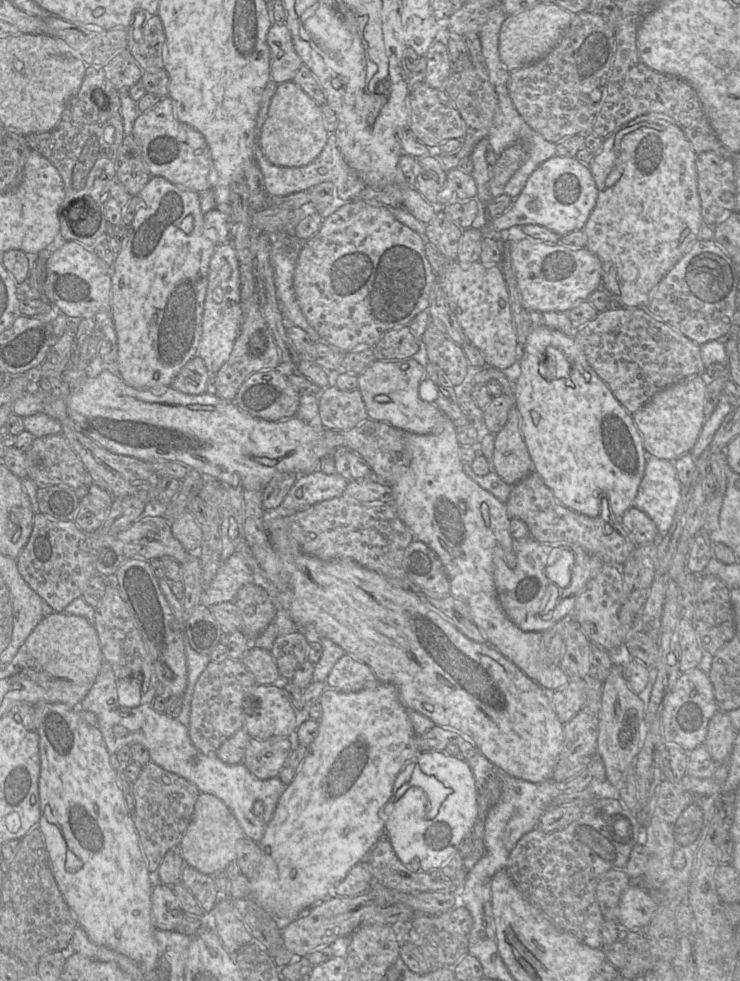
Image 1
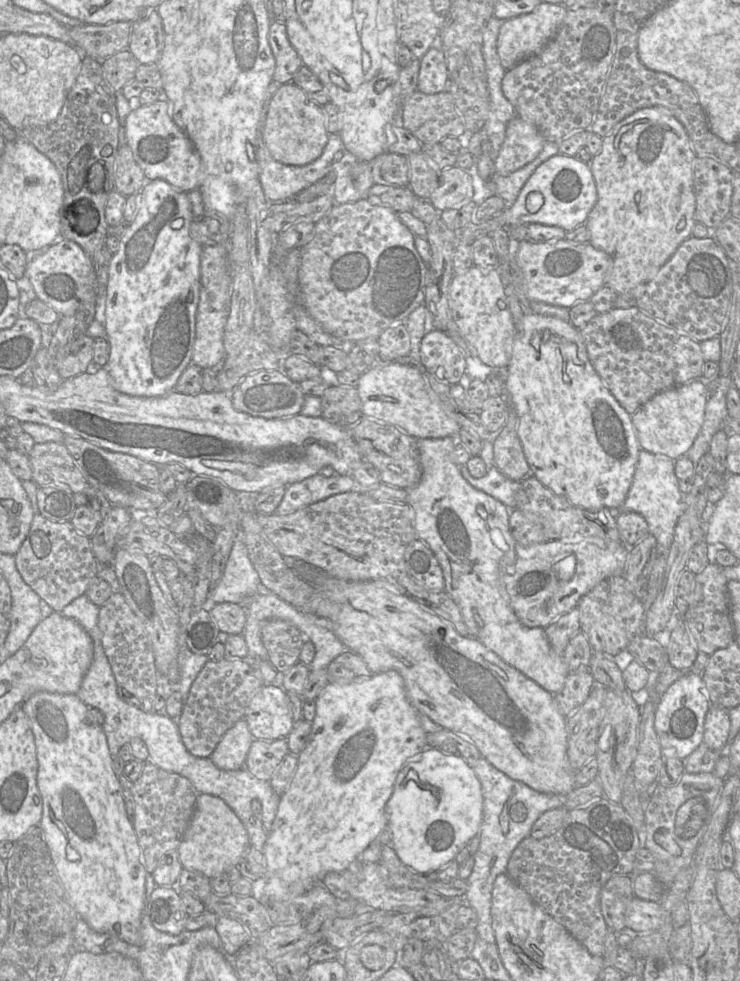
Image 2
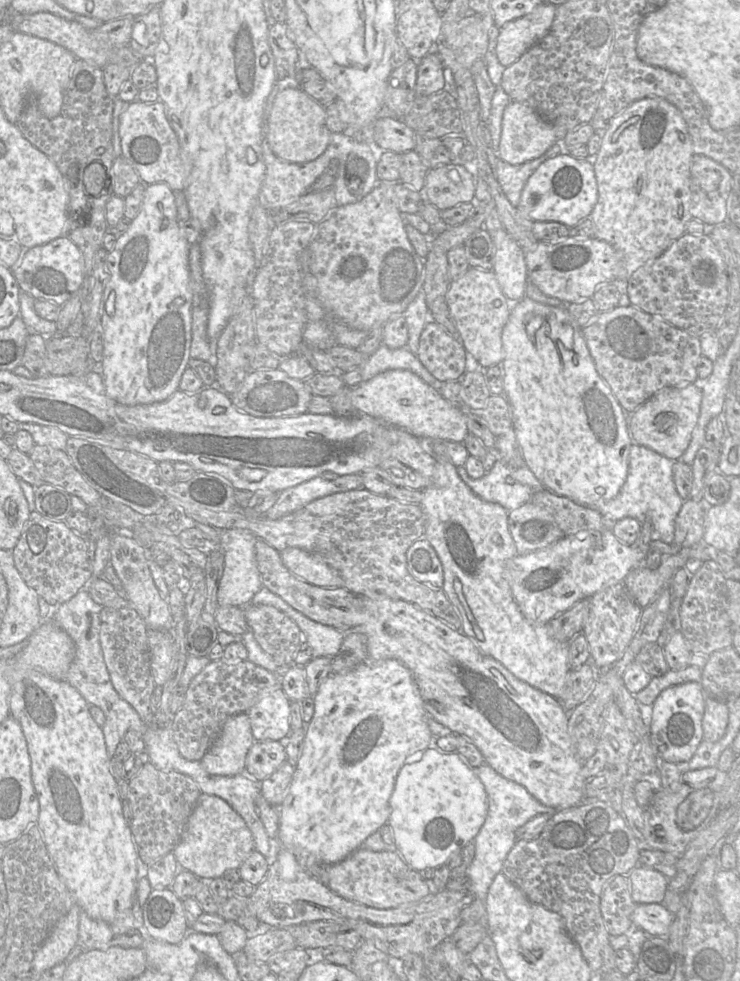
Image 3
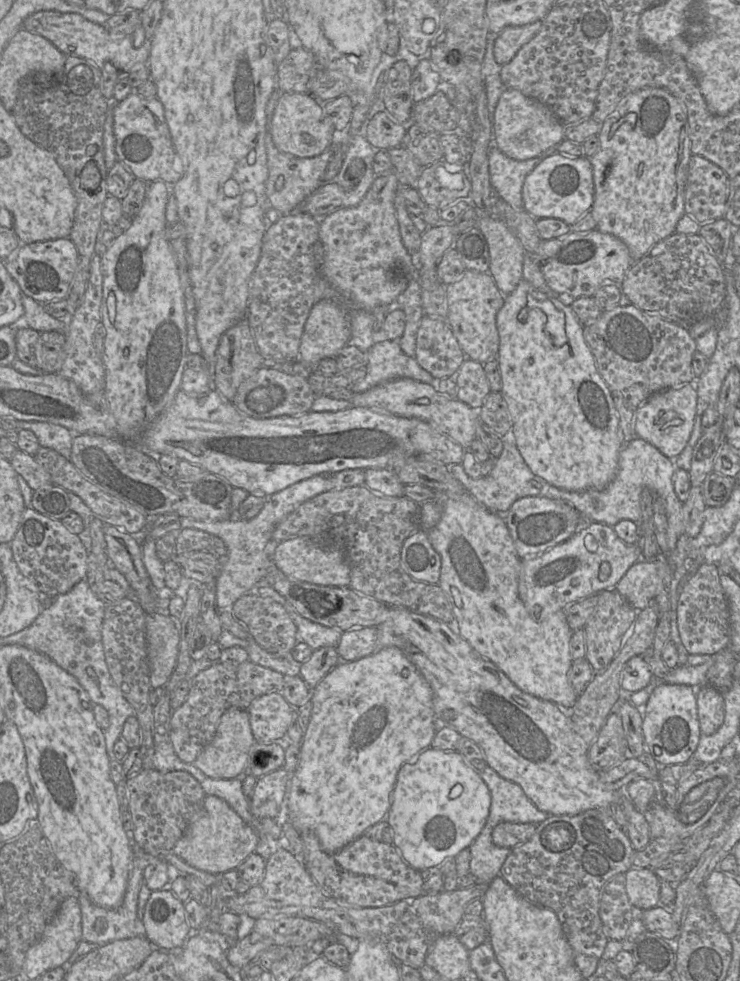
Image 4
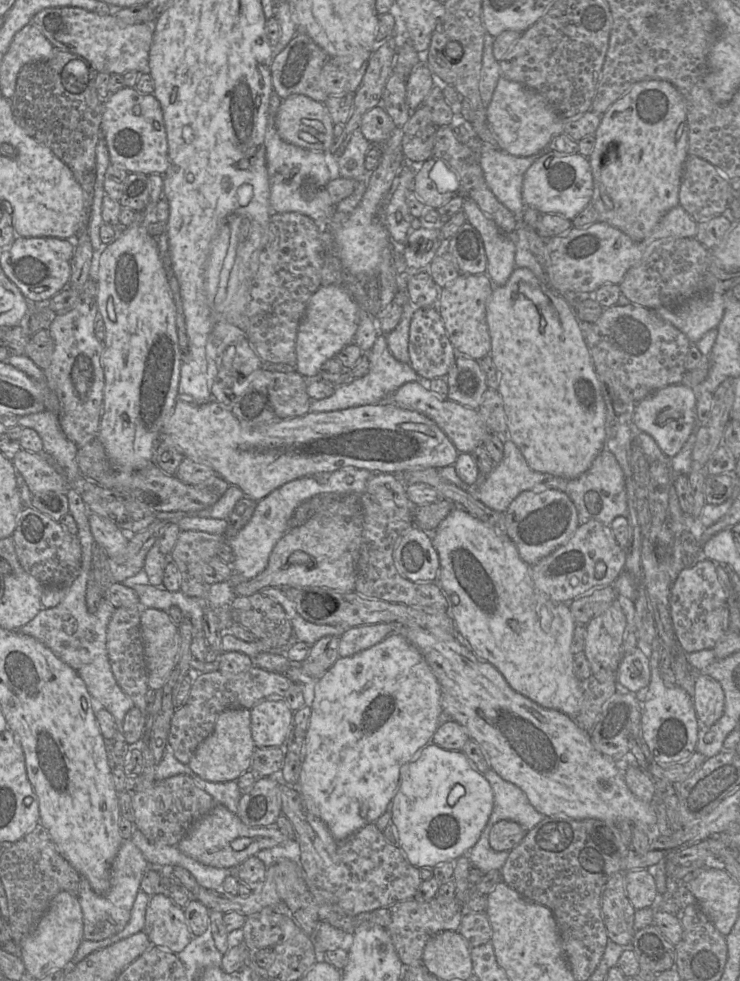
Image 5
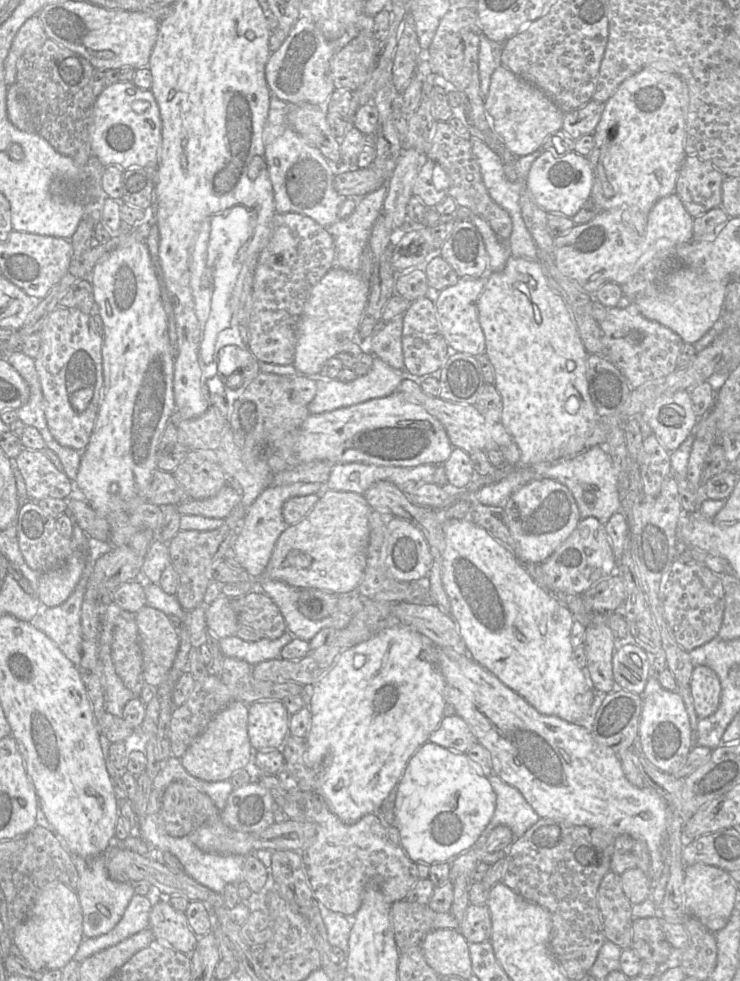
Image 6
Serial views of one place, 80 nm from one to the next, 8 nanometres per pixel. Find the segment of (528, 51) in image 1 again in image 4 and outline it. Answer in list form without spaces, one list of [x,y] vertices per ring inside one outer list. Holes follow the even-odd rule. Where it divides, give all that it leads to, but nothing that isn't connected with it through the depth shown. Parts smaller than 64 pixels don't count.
[[[542,20],[520,26],[507,26],[496,37],[494,57],[498,64],[510,62],[520,48],[540,30]]]

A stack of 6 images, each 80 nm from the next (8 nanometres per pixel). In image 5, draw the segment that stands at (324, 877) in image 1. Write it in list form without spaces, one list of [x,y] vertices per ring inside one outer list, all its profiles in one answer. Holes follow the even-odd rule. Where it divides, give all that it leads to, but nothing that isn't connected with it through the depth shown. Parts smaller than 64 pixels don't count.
[[[391,633],[389,634],[385,639],[383,639],[381,642],[375,644],[374,646],[365,649],[361,652],[358,652],[352,656],[349,657],[339,657],[337,661],[334,663],[334,665],[320,678],[318,679],[314,684],[314,699],[313,704],[311,706],[311,716],[310,721],[308,724],[308,728],[305,735],[305,742],[304,742],[304,756],[303,756],[303,762],[302,766],[300,768],[300,777],[298,780],[297,788],[302,793],[305,802],[307,804],[308,810],[315,816],[319,817],[328,827],[330,833],[336,840],[343,840],[353,833],[357,832],[364,826],[374,823],[388,808],[391,801],[393,800],[393,797],[396,793],[396,789],[398,788],[399,781],[400,781],[400,775],[401,775],[401,769],[404,767],[407,763],[409,763],[414,756],[414,754],[417,752],[417,750],[422,750],[427,744],[431,742],[431,739],[439,727],[439,716],[443,712],[442,706],[441,706],[441,689],[440,685],[433,674],[432,670],[430,669],[428,663],[426,662],[423,655],[420,653],[420,651],[414,647],[405,637],[403,637],[399,633]]]

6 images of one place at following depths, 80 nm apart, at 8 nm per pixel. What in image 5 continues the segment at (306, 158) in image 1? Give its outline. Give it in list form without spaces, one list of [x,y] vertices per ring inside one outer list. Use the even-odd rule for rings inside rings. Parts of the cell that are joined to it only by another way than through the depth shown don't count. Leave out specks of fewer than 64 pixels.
[[[305,95],[282,100],[275,126],[285,142],[311,151],[330,151],[335,142],[334,124],[327,108]]]

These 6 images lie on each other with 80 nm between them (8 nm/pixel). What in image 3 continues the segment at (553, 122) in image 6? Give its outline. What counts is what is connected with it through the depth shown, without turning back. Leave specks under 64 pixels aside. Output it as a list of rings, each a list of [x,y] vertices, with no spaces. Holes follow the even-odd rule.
[[[510,101],[502,117],[501,138],[497,156],[511,164],[519,165],[539,158],[558,142],[557,131],[536,111],[527,105]]]

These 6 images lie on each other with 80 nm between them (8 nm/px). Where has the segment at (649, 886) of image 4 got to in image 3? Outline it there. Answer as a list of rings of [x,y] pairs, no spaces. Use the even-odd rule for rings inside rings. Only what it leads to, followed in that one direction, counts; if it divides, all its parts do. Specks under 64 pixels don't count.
[[[637,865],[628,878],[635,904],[662,903],[669,881],[662,873]]]

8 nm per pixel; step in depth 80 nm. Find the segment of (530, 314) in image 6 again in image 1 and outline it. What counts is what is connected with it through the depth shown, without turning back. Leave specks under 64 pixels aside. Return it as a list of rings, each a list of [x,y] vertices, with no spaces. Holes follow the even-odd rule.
[[[545,324],[532,327],[519,352],[518,362],[521,373],[514,384],[515,405],[521,414],[521,432],[534,472],[565,507],[588,517],[597,517],[607,504],[620,519],[633,507],[647,459],[642,436],[632,415],[591,367],[574,336]]]

